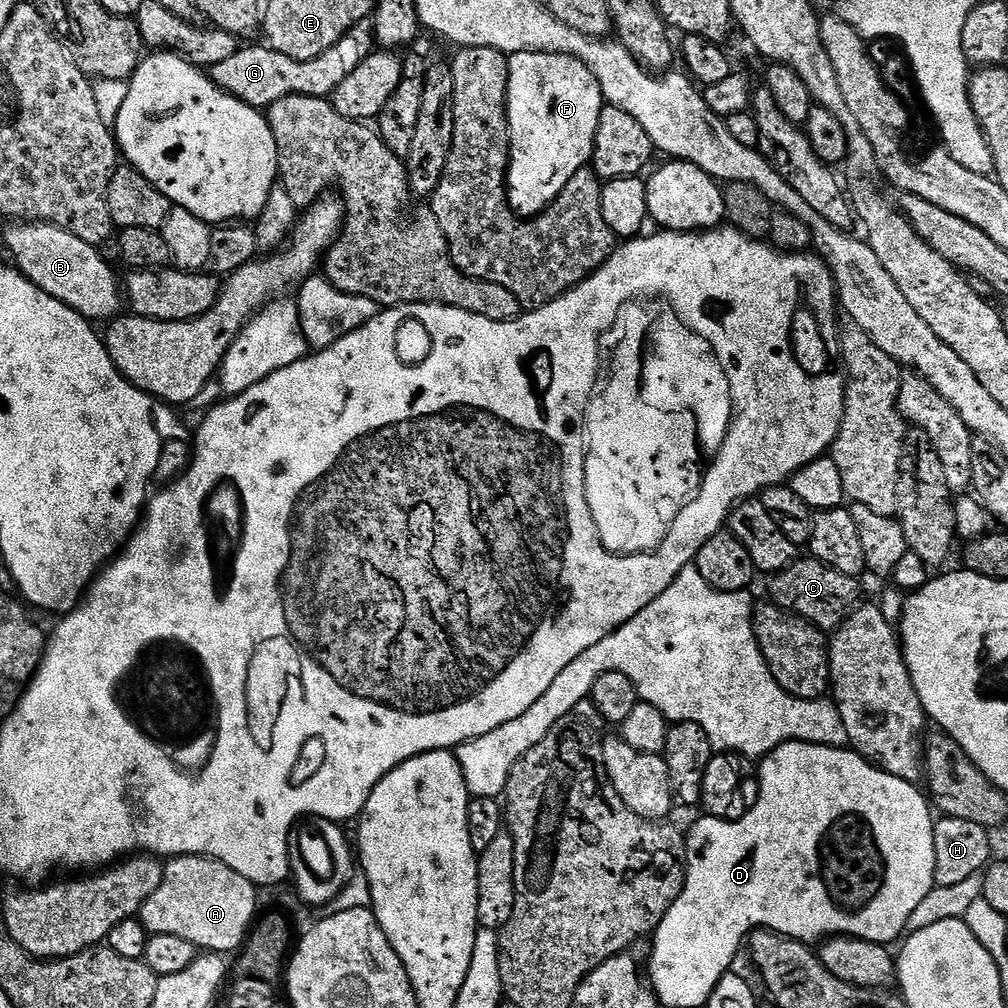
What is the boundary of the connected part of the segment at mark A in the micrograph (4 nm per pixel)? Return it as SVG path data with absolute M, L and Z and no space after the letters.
M173 856L164 864L162 886L146 898L138 918L149 934L175 934L177 938L186 938L186 942L194 942L194 946L205 953L229 954L243 945L257 919L256 892L257 885L242 878L238 870L230 870L230 866L211 860L209 856Z

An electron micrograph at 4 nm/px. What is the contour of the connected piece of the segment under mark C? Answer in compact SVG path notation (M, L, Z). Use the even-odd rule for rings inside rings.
M811 558L796 559L789 568L783 568L769 580L772 580L768 584L771 603L803 616L821 630L835 630L862 600L861 581L857 577L838 574L838 570Z

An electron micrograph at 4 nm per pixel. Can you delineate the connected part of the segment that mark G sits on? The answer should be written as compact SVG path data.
M357 26L351 33L343 36L330 50L323 52L318 58L295 60L286 58L286 54L278 54L270 47L252 48L256 46L237 47L235 54L218 66L210 69L215 84L234 98L246 102L251 108L267 110L274 102L287 96L322 96L331 97L332 91L342 84L343 79L354 74L358 62L368 57L373 51L374 36L367 27Z

